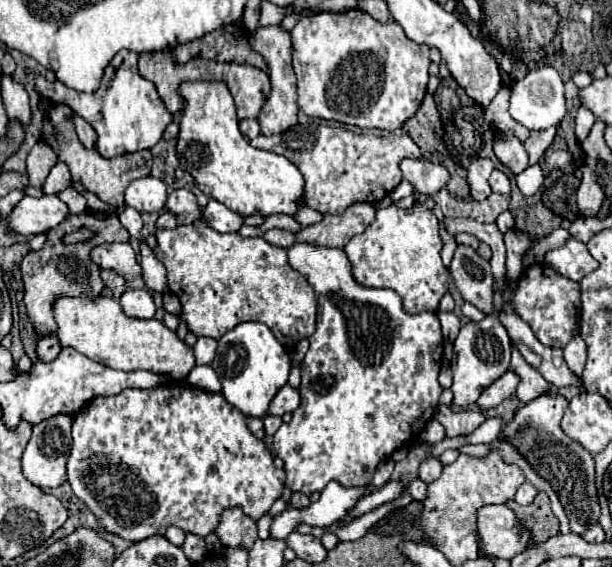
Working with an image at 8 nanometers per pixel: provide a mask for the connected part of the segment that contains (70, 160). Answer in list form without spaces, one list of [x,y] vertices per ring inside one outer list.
[[[53,103],[47,109],[47,117],[43,119],[43,129],[41,129],[43,141],[49,143],[53,147],[53,151],[57,151],[59,161],[67,163],[73,181],[79,181],[81,185],[85,185],[85,191],[97,195],[103,203],[107,203],[115,209],[123,209],[123,205],[125,205],[123,203],[123,193],[125,193],[127,185],[131,181],[135,181],[139,177],[147,177],[151,173],[151,165],[153,165],[151,151],[145,149],[145,151],[137,151],[135,155],[103,159],[95,149],[83,147],[83,143],[79,141],[79,137],[75,133],[73,123],[67,117],[69,113],[71,113],[71,109],[67,105],[59,105],[59,103]]]

